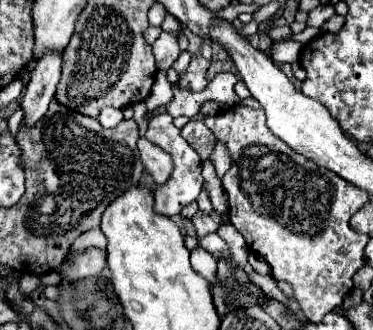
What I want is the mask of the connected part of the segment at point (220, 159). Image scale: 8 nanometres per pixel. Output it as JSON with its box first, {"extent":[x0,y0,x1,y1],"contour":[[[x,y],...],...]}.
{"extent":[210,141,230,177],"contour":[[[218,141],[218,145],[214,147],[214,153],[210,155],[210,161],[216,167],[218,177],[224,177],[224,173],[230,169],[230,155],[228,155],[228,149],[222,141]]]}

